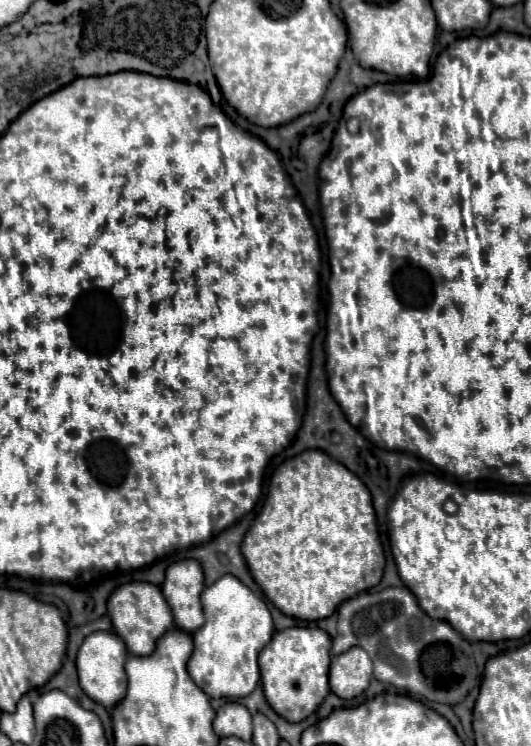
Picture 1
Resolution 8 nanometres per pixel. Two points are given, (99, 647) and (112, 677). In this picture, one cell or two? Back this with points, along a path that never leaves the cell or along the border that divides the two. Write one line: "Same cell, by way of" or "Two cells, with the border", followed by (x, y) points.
Same cell, by way of (107, 663)

